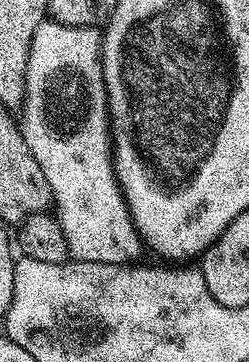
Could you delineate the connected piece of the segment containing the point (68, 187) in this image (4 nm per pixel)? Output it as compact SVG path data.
M44 21L37 25L27 62L27 98L21 114L23 140L41 165L51 186L54 204L60 207L57 218L67 238L72 260L80 263L122 263L131 265L145 251L132 212L123 198L113 162L113 131L109 126L107 86L103 80L103 52L99 27L70 27Z

